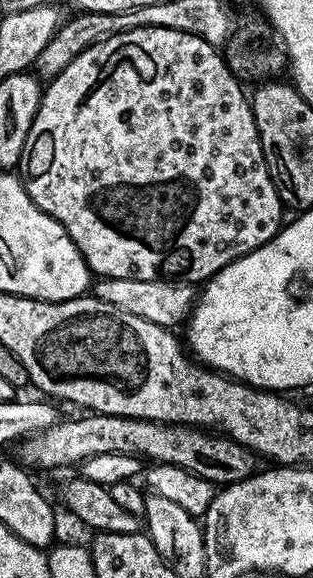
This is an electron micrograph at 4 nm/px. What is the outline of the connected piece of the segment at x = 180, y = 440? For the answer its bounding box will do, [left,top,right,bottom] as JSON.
[18,412,258,486]

